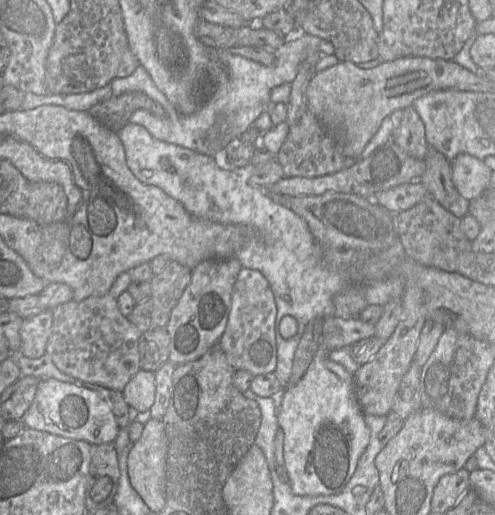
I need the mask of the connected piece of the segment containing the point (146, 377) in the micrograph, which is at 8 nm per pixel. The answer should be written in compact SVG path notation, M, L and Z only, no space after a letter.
M139 370L122 393L127 404L138 412L150 411L156 395L155 372Z

